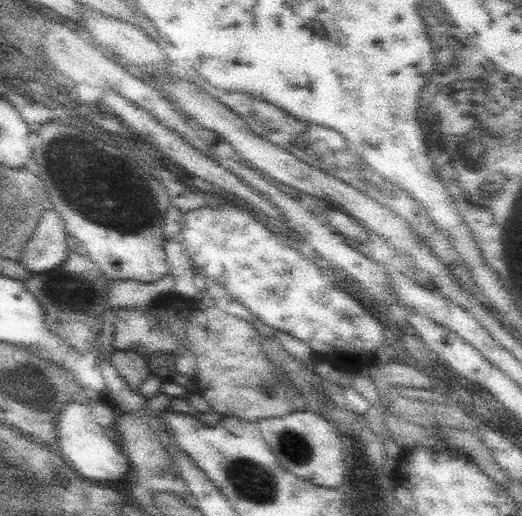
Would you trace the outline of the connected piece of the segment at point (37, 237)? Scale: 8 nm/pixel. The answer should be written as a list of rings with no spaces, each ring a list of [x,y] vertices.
[[[44,211],[36,231],[28,239],[24,253],[20,255],[18,263],[20,267],[28,269],[30,273],[44,273],[60,267],[70,249],[66,247],[66,227],[64,219],[56,211]]]

